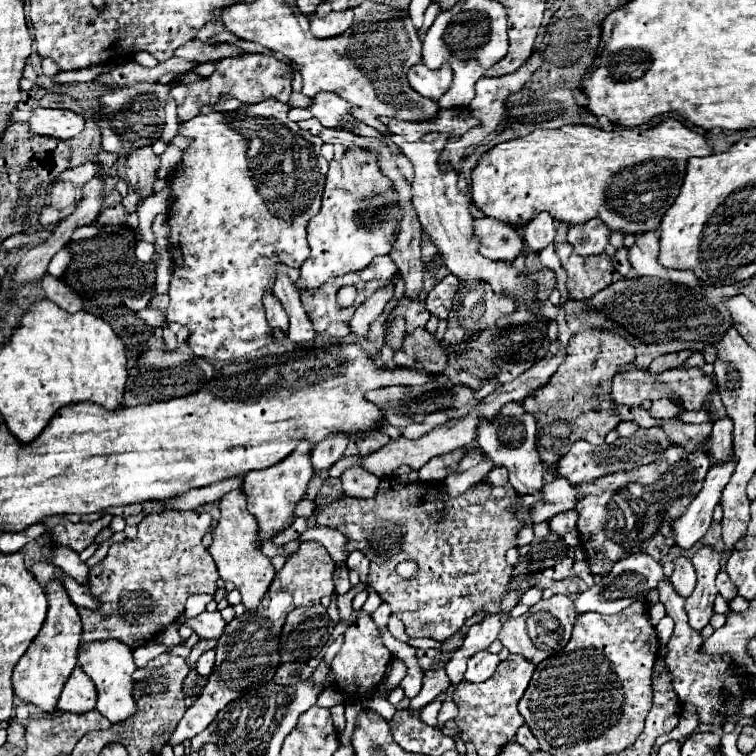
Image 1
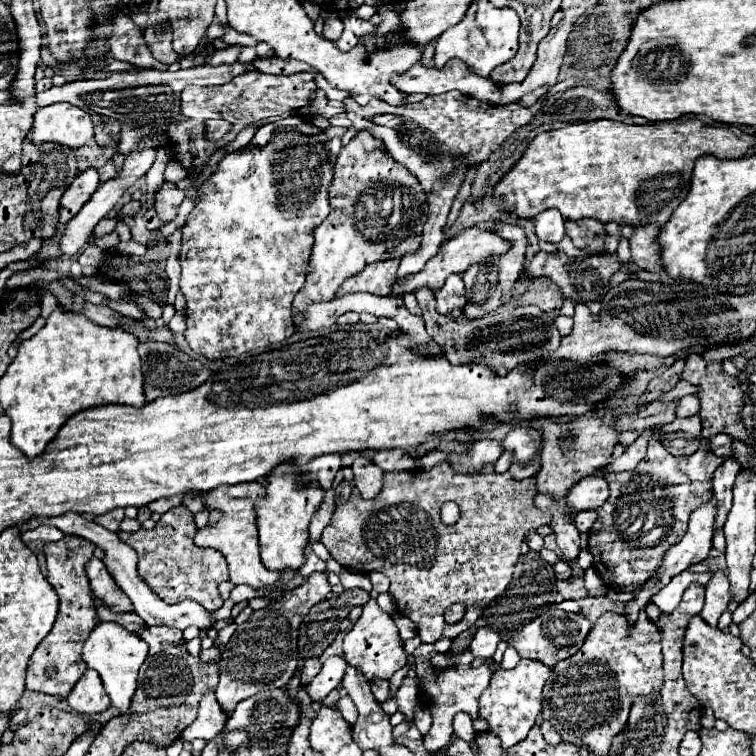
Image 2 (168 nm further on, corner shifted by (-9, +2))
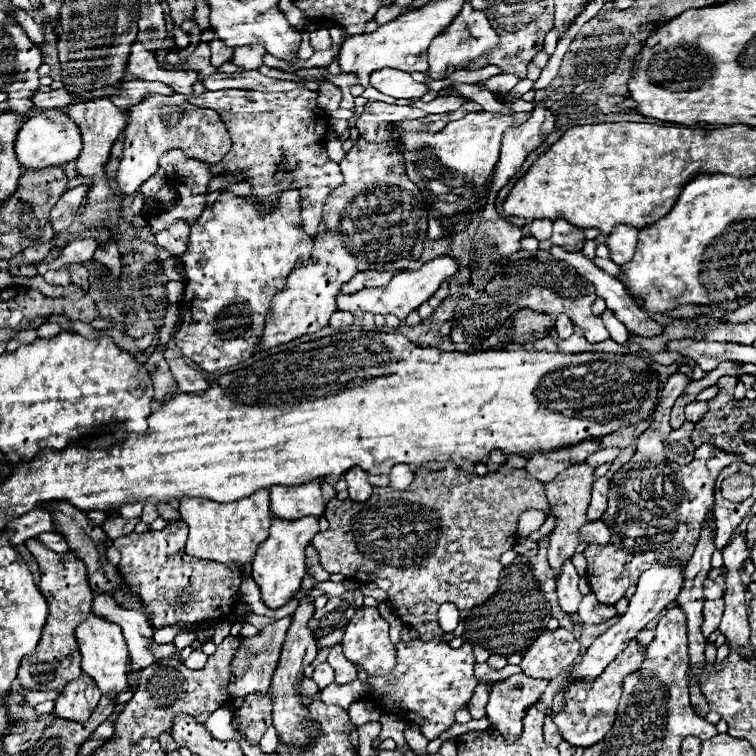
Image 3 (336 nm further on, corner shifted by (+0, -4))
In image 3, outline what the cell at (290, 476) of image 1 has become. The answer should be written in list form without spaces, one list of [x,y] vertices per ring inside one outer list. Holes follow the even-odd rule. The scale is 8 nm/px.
[[[304,516],[304,518],[294,520],[294,522],[272,518],[270,536],[268,536],[266,542],[260,544],[260,548],[256,552],[256,558],[252,562],[252,578],[256,580],[256,584],[260,588],[260,594],[262,594],[262,602],[268,608],[276,610],[276,608],[284,606],[300,590],[302,578],[306,574],[306,554],[304,554],[304,550],[312,542],[316,532],[318,532],[318,518],[316,516]]]

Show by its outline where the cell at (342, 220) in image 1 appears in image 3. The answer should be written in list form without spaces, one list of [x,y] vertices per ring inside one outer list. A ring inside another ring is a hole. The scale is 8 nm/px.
[[[466,100],[466,104],[462,104],[458,110],[452,110],[452,112],[428,114],[424,118],[404,120],[404,122],[408,122],[408,126],[404,122],[398,122],[392,128],[381,125],[375,142],[366,142],[366,140],[360,138],[354,144],[354,148],[340,162],[340,168],[342,168],[342,174],[344,174],[344,184],[340,188],[336,188],[324,204],[324,218],[322,218],[318,236],[314,240],[312,256],[310,256],[306,266],[294,268],[294,272],[288,276],[286,288],[274,296],[270,312],[268,312],[268,320],[266,320],[266,326],[264,326],[264,334],[262,334],[260,344],[258,344],[258,350],[268,350],[268,348],[274,348],[274,346],[286,344],[294,338],[300,338],[304,334],[314,334],[314,332],[322,330],[324,326],[328,326],[330,316],[338,310],[336,308],[336,296],[340,294],[340,288],[356,272],[364,272],[364,270],[398,272],[398,270],[406,270],[406,266],[410,262],[420,258],[422,246],[424,246],[424,240],[426,240],[428,212],[426,212],[426,204],[424,204],[424,198],[422,198],[420,190],[416,188],[416,184],[404,172],[404,160],[402,160],[402,152],[398,148],[400,134],[404,130],[408,130],[408,132],[440,132],[448,122],[460,120],[468,112],[482,112],[482,110],[484,108],[480,104],[476,104],[474,100]]]

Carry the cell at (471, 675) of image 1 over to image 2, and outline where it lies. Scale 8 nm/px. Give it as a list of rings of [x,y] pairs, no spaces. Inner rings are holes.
[[[421,644],[413,652],[417,678],[419,678],[419,696],[421,696],[421,702],[423,702],[423,692],[427,694],[425,704],[429,706],[431,716],[433,716],[431,730],[423,738],[423,744],[429,752],[441,750],[449,744],[449,740],[453,736],[451,722],[453,722],[453,716],[457,712],[467,712],[473,720],[478,717],[479,704],[477,702],[479,702],[479,696],[489,686],[489,680],[491,680],[493,672],[499,668],[497,664],[481,664],[479,668],[469,668],[469,664],[474,659],[469,652],[470,650],[467,649],[465,654],[461,654],[461,656],[439,654],[433,644]]]

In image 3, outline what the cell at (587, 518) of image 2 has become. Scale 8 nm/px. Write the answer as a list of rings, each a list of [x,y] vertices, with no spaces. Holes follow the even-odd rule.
[[[596,520],[596,522],[588,522],[588,524],[584,524],[582,528],[580,528],[580,538],[582,538],[582,542],[586,542],[586,544],[608,544],[608,540],[610,540],[610,530],[608,530],[608,526],[602,522],[602,520]]]

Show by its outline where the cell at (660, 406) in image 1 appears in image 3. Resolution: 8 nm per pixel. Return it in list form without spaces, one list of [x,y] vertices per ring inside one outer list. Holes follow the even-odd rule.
[[[690,402],[686,406],[686,420],[692,420],[692,422],[698,422],[700,418],[704,418],[704,414],[708,412],[708,402]]]

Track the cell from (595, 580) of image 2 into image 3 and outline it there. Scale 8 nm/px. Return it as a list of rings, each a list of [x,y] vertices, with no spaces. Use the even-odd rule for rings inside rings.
[[[592,592],[584,596],[580,610],[578,610],[578,620],[582,624],[600,624],[600,622],[606,622],[614,616],[616,616],[616,608],[600,604]]]

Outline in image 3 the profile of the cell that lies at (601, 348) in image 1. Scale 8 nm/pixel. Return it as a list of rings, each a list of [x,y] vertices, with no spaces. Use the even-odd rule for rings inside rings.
[[[586,462],[582,464],[574,464],[568,470],[564,470],[560,476],[556,476],[554,482],[546,484],[546,496],[550,502],[550,512],[558,518],[556,528],[552,530],[550,536],[550,546],[548,546],[548,562],[550,568],[554,572],[554,580],[556,576],[560,576],[560,568],[564,566],[564,560],[570,560],[576,554],[576,546],[580,544],[580,534],[578,528],[584,526],[586,520],[586,508],[590,504],[590,492],[592,492],[592,476],[594,468],[590,468]]]

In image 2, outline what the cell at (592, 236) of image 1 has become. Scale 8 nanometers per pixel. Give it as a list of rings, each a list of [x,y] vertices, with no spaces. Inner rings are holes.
[[[585,218],[585,220],[577,220],[577,222],[567,220],[565,232],[579,250],[595,254],[595,252],[601,252],[605,248],[607,232],[605,232],[603,222],[597,222],[593,218]]]

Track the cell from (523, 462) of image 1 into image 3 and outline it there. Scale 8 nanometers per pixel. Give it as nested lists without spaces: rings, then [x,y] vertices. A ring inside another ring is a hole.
[[[570,560],[562,566],[562,574],[558,578],[558,586],[556,586],[556,592],[558,592],[558,600],[560,600],[560,608],[564,614],[568,616],[574,616],[578,612],[578,606],[582,602],[582,594],[578,590],[578,574],[574,570],[574,566],[570,564]]]

